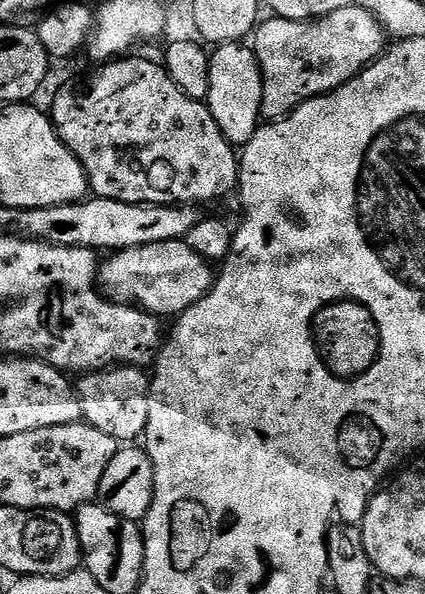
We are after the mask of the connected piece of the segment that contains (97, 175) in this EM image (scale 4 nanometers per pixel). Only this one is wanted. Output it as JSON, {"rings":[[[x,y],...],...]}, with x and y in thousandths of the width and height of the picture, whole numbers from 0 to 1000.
{"rings":[[[282,96],[268,103],[252,103],[240,108],[235,120],[224,120],[198,140],[176,140],[169,146],[148,146],[129,160],[129,168],[115,178],[115,195],[129,209],[129,222],[144,231],[144,237],[191,271],[191,278],[205,293],[205,313],[212,327],[226,335],[264,335],[287,342],[332,345],[358,342],[372,348],[459,348],[468,342],[496,342],[522,328],[534,328],[555,320],[562,306],[562,269],[555,249],[544,244],[520,215],[504,202],[501,190],[485,172],[475,167],[456,167],[431,155],[398,130],[393,114],[381,104],[355,99],[308,99],[311,96]]]}

